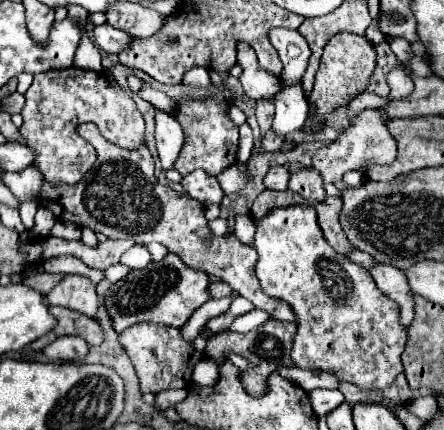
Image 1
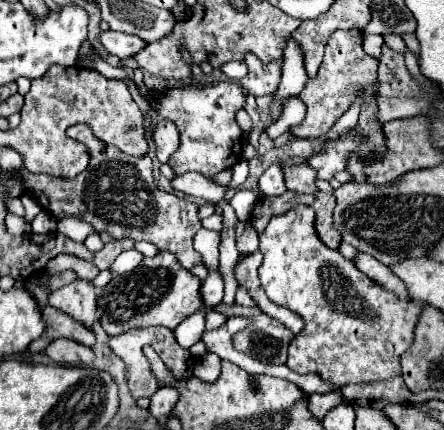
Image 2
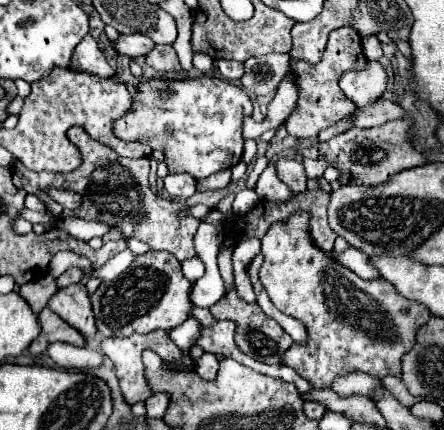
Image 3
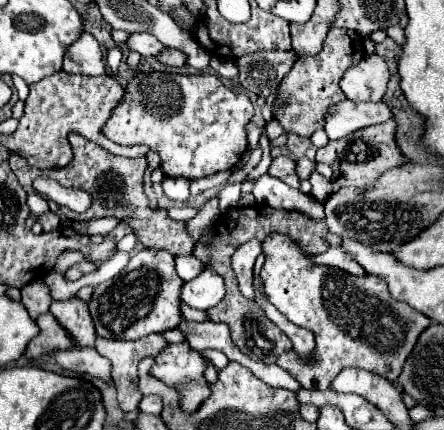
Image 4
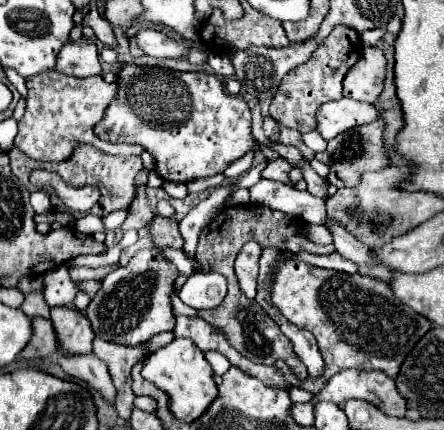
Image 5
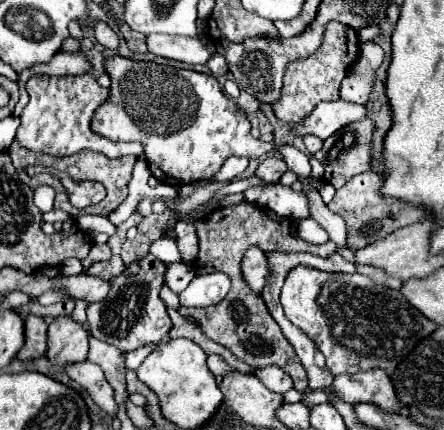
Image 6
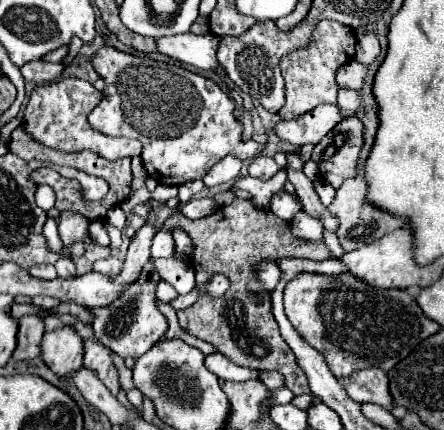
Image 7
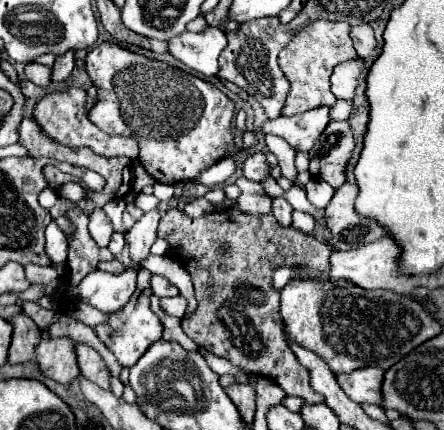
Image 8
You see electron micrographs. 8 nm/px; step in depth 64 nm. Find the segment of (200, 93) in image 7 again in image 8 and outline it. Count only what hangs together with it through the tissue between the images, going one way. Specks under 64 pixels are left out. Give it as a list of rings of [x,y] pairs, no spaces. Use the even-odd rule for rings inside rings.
[[[102,42],[96,48],[92,48],[86,56],[86,70],[94,80],[94,84],[98,86],[96,104],[90,110],[88,118],[92,120],[94,126],[98,126],[106,134],[136,138],[140,144],[138,160],[156,182],[160,184],[186,182],[196,178],[200,172],[204,172],[218,160],[246,152],[246,148],[238,148],[234,142],[234,130],[232,130],[232,118],[236,110],[234,102],[224,92],[220,92],[212,82],[206,82],[184,70],[172,68],[164,62],[124,50],[114,42]]]

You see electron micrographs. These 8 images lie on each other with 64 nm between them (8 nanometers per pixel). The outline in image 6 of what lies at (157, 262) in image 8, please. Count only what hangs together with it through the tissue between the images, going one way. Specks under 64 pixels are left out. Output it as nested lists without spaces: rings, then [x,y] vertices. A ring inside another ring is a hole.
[[[168,264],[168,272],[166,272],[166,284],[172,292],[180,294],[188,282],[192,280],[192,276],[196,274],[194,266],[190,264]]]

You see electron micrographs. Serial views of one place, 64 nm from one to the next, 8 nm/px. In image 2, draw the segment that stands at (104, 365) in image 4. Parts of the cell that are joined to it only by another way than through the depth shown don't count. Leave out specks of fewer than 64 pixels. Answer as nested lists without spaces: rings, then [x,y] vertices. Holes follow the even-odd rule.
[[[68,338],[54,340],[46,348],[46,354],[54,362],[70,364],[70,366],[84,366],[84,364],[90,364],[94,360],[94,352],[88,346],[84,346],[80,342],[74,342],[74,340],[68,340]]]

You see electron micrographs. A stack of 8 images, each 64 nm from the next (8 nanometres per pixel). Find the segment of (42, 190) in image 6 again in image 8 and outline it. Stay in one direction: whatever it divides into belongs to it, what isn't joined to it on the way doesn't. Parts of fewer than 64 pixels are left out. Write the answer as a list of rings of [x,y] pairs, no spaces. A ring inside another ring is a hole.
[[[44,188],[44,190],[40,192],[40,196],[38,196],[38,202],[40,202],[40,206],[42,206],[44,210],[50,210],[50,208],[56,204],[56,200],[58,200],[58,196],[56,196],[56,192],[54,192],[52,188]]]

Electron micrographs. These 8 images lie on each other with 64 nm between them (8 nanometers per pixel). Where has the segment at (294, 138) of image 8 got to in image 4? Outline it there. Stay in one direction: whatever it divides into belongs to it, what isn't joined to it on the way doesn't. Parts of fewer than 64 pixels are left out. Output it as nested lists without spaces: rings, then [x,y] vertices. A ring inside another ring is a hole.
[[[344,100],[336,108],[332,108],[332,112],[328,114],[324,130],[330,140],[336,140],[336,138],[348,136],[360,128],[382,124],[392,118],[394,118],[394,114],[384,102],[356,104],[352,100]]]

